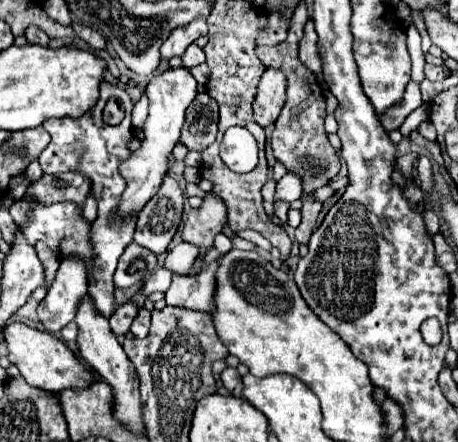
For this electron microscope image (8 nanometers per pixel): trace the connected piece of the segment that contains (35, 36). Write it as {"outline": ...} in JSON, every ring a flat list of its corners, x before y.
{"outline":[[28,27,26,29,26,39,28,39,28,43,36,43,36,45,48,45,48,35,42,31,42,29,38,29,38,27]]}

